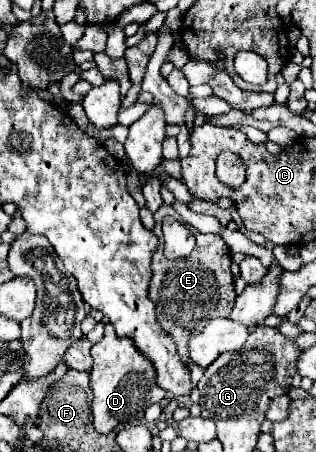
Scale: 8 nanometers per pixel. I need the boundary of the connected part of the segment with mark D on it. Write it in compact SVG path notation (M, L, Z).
M111 323L105 325L103 339L91 349L93 369L91 369L91 391L93 391L93 425L95 431L105 435L119 425L127 425L141 419L145 409L159 403L166 392L155 387L155 369L149 359L145 359L133 345L131 339L121 339L115 335Z

